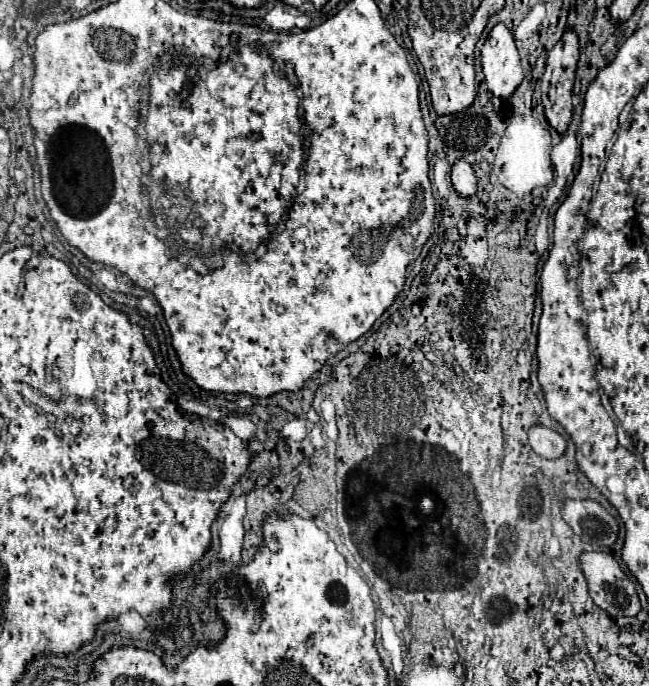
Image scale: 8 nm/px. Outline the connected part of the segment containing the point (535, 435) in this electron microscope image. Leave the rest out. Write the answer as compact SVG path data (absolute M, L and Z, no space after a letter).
M532 425L528 429L528 441L530 441L530 447L534 449L534 453L538 453L540 457L546 457L546 459L556 459L566 449L566 441L556 431L552 431L544 425Z

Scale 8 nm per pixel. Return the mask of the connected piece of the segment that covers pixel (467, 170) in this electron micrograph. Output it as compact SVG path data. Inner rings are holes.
M460 159L452 165L452 185L460 197L474 197L476 193L476 175L468 161Z

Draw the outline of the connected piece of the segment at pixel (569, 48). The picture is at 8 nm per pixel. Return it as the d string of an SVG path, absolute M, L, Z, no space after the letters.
M566 31L562 41L556 43L556 47L548 53L546 59L546 71L540 79L540 89L542 89L542 105L544 105L544 115L550 127L554 127L560 135L566 133L570 121L572 121L572 85L574 85L574 71L578 63L578 37L574 31Z

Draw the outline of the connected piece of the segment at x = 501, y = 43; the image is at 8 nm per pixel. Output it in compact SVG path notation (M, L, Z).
M504 23L494 25L480 49L486 87L494 97L510 97L522 83L520 55L512 33Z

